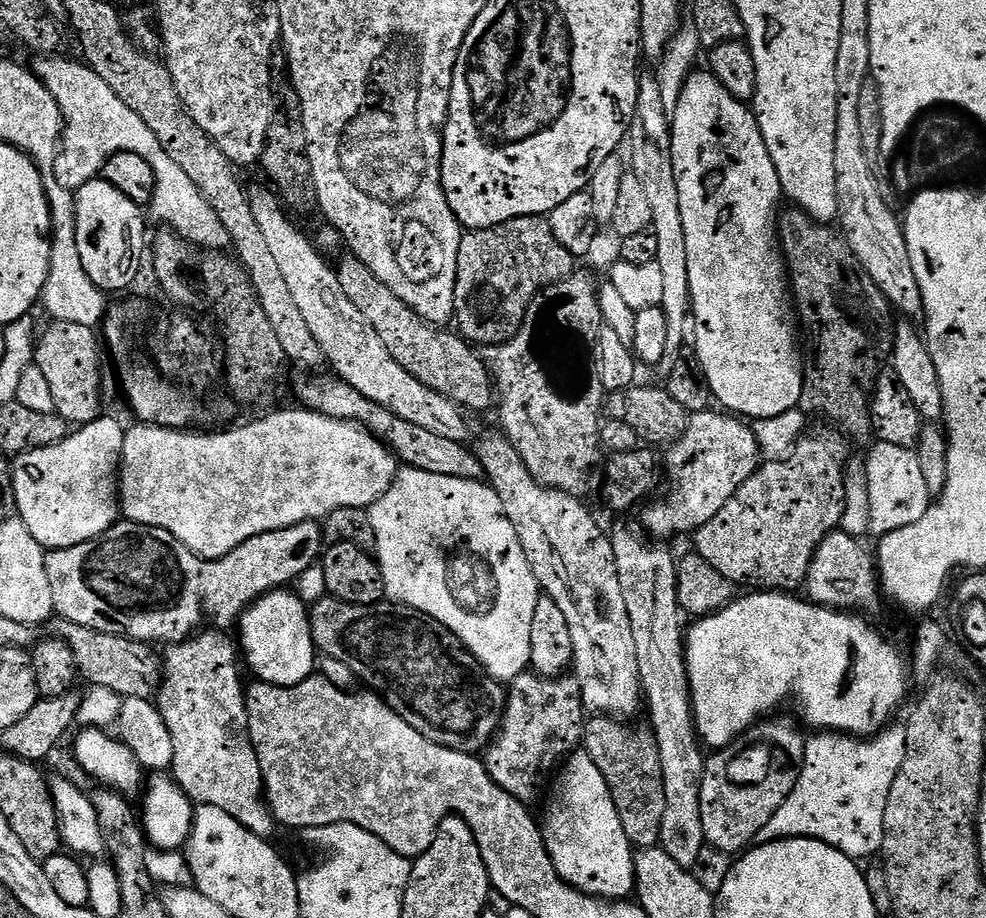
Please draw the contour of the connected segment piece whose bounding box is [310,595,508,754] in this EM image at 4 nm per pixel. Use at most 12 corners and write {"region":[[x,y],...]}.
{"region":[[405,604],[310,608],[317,649],[480,754],[508,693]]}

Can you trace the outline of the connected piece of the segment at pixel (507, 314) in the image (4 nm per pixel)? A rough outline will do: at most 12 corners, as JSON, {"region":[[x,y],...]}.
{"region":[[547,216],[460,238],[455,323],[506,344],[577,264]]}

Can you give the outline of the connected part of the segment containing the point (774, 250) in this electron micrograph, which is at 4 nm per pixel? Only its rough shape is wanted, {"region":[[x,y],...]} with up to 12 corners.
{"region":[[756,113],[670,115],[698,367],[753,421],[804,400]]}

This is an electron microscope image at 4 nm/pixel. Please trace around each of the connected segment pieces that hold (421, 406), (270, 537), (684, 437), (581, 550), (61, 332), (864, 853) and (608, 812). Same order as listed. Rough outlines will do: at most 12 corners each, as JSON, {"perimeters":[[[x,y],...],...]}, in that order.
{"perimeters":[[[268,186],[250,210],[325,361],[442,438],[465,409],[394,362]],[[307,520],[217,560],[117,522],[45,555],[59,619],[150,645],[231,629],[325,547]],[[693,412],[649,537],[696,533],[760,469],[743,419]],[[503,434],[478,455],[574,638],[585,709],[642,708],[612,537]],[[62,322],[34,348],[57,415],[102,414],[100,340]],[[906,727],[831,730],[755,843],[810,838],[864,862],[884,846]],[[577,750],[542,816],[554,870],[597,900],[636,887],[610,786]]]}

